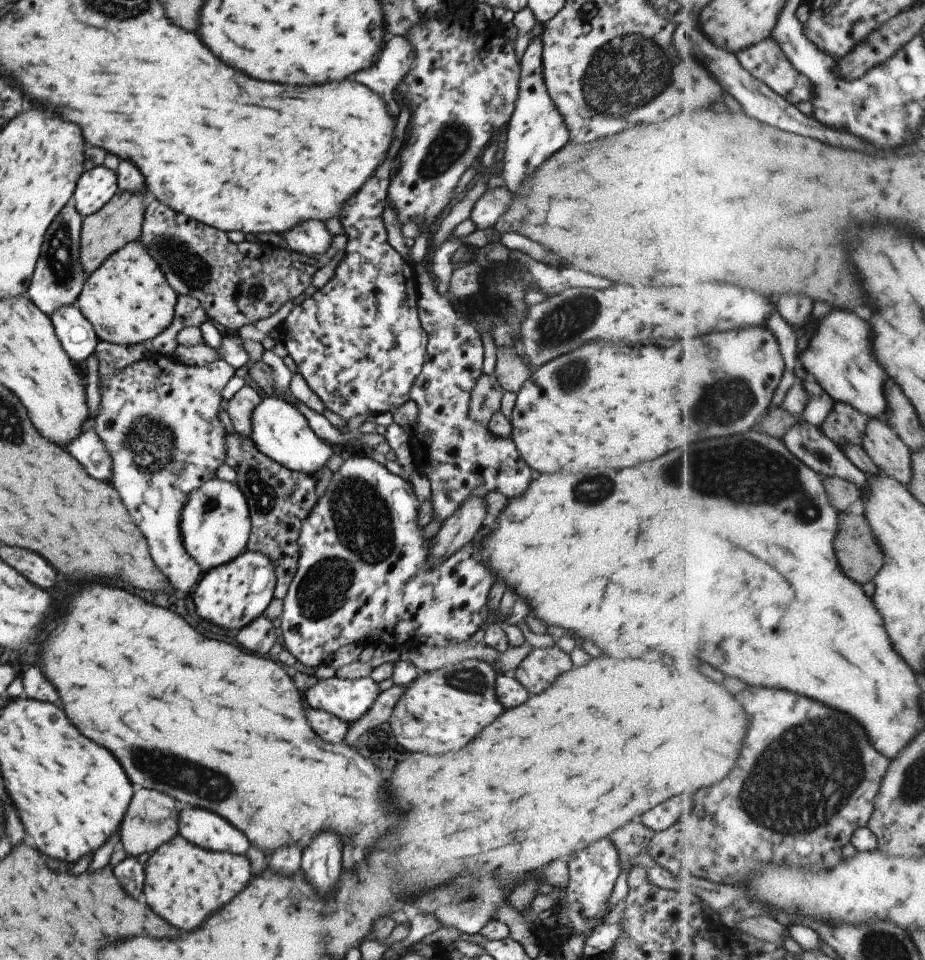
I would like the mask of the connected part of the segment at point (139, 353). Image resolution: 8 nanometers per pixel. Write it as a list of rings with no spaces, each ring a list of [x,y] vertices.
[[[98,341],[92,354],[97,358],[98,380],[103,381],[118,373],[122,368],[143,359],[145,350],[142,344],[123,346]]]

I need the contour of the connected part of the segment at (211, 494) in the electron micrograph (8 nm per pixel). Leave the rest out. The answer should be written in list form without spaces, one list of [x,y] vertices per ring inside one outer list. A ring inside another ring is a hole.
[[[211,479],[188,494],[180,512],[178,529],[185,552],[195,561],[201,573],[221,566],[241,554],[250,533],[249,509],[237,485]]]

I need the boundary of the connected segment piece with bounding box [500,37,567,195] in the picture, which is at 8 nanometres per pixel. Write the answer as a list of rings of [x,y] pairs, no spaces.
[[[539,37],[531,39],[520,59],[519,84],[513,112],[505,125],[505,142],[500,146],[504,149],[502,155],[502,179],[511,195],[516,195],[521,180],[531,170],[543,162],[553,150],[561,148],[567,142],[567,129],[562,116],[552,103],[542,79],[542,40]]]

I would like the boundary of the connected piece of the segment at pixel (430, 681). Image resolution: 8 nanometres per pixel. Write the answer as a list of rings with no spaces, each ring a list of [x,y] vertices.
[[[475,659],[418,673],[400,694],[386,722],[395,742],[409,752],[443,754],[459,750],[504,709],[494,691],[496,676],[490,665]]]

